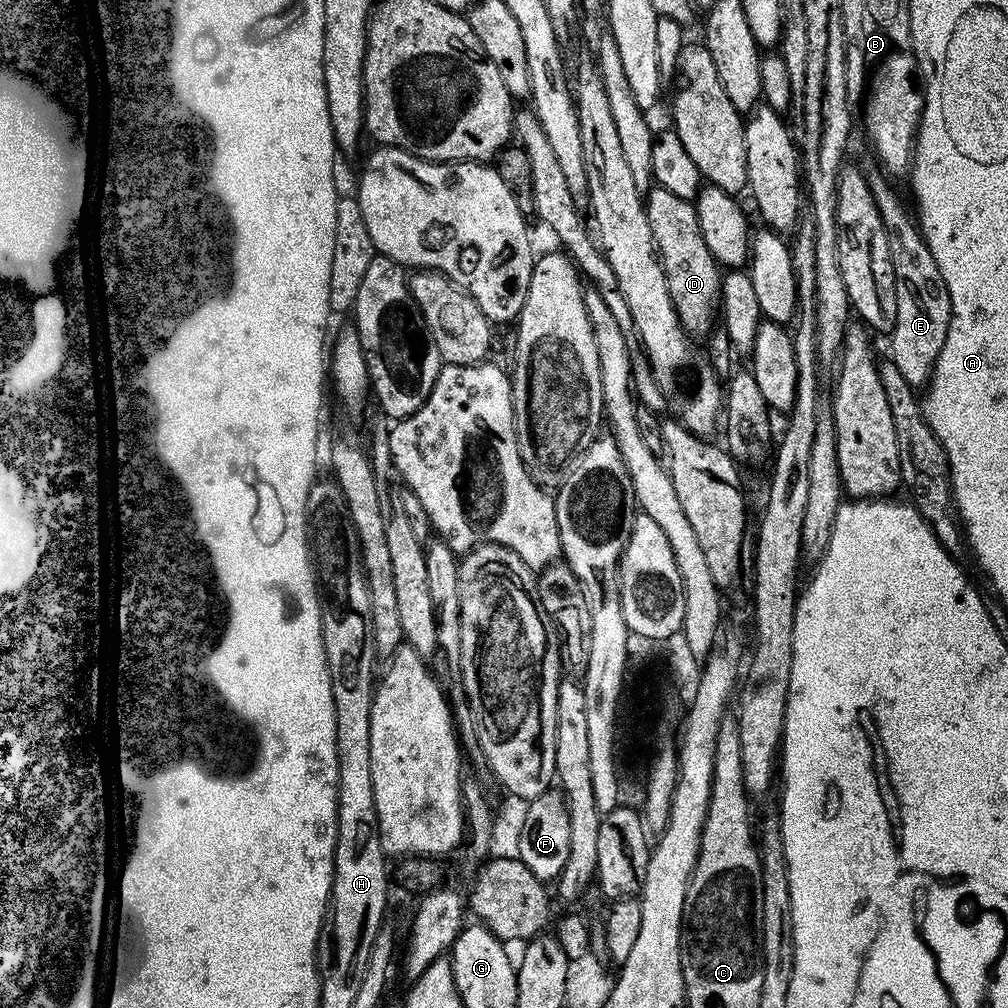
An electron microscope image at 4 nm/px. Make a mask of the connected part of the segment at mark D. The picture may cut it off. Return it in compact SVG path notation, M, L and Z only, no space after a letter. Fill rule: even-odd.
M652 186L646 193L644 213L648 215L652 242L664 268L666 286L672 299L672 308L678 314L685 333L693 337L707 337L712 332L721 311L721 269L710 254L696 225L696 205L693 201L678 198L670 190ZM693 332L693 333L692 333Z

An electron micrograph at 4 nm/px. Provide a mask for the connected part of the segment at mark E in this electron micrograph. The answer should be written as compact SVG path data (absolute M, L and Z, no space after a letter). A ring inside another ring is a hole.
M880 170L865 171L864 177L870 186L870 194L874 194L874 206L878 206L878 214L882 218L882 236L883 239L888 239L886 251L892 263L892 273L898 281L894 305L896 324L890 333L890 359L894 366L898 366L898 370L902 370L902 378L906 378L906 382L920 390L927 385L938 354L946 342L946 334L952 321L950 294L919 227L914 223L909 209L908 212L904 209L899 194L892 189L892 184L888 181L891 179Z

